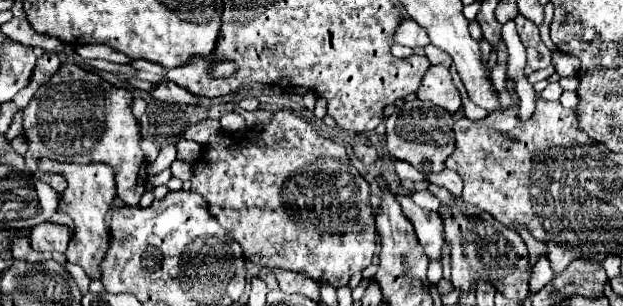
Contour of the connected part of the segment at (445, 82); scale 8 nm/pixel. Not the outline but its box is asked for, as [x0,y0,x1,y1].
[417,65,461,113]

